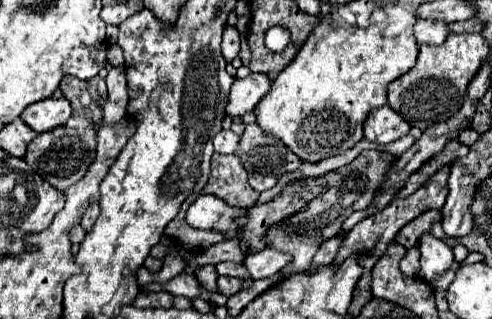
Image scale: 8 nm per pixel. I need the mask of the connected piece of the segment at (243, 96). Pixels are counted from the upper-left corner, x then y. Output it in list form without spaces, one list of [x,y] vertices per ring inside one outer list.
[[[250,73],[246,79],[236,79],[228,95],[226,113],[232,117],[242,117],[256,107],[256,103],[270,91],[270,87],[272,79],[266,73]]]

